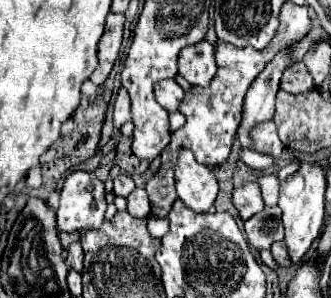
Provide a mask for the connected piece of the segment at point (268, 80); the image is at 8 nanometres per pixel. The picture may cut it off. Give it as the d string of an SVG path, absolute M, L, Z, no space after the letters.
M287 49L265 67L265 71L257 77L257 81L249 87L245 101L243 101L243 117L239 125L239 141L243 149L253 149L251 129L257 123L271 121L275 115L275 95L279 91L279 79L283 71L289 67Z

